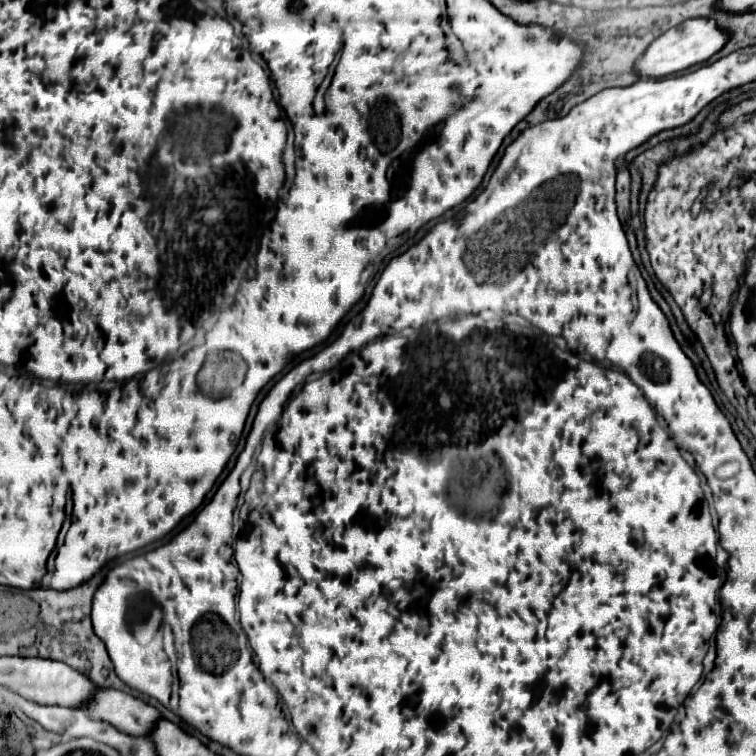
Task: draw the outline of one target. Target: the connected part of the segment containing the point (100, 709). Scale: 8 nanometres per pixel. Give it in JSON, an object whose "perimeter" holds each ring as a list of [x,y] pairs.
{"perimeter":[[[97,690],[85,710],[91,718],[107,720],[131,736],[149,736],[161,720],[153,706],[119,690]]]}

